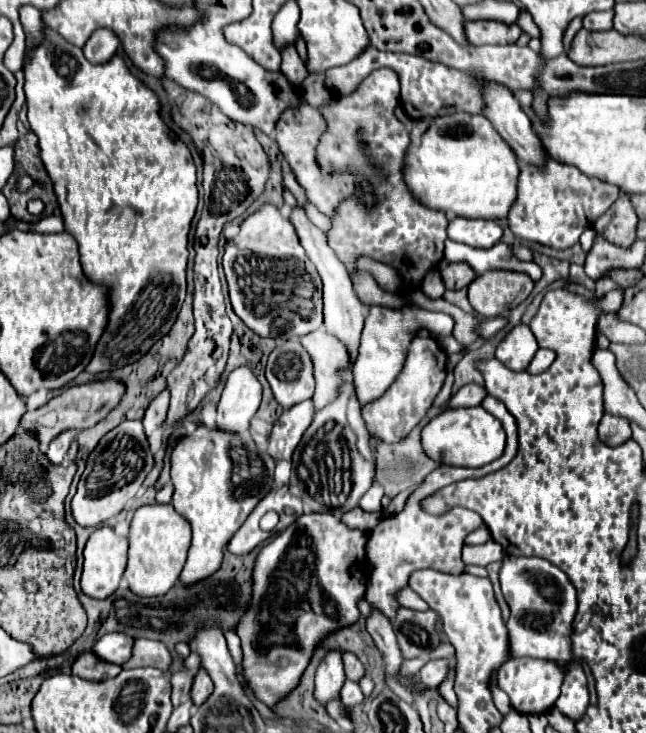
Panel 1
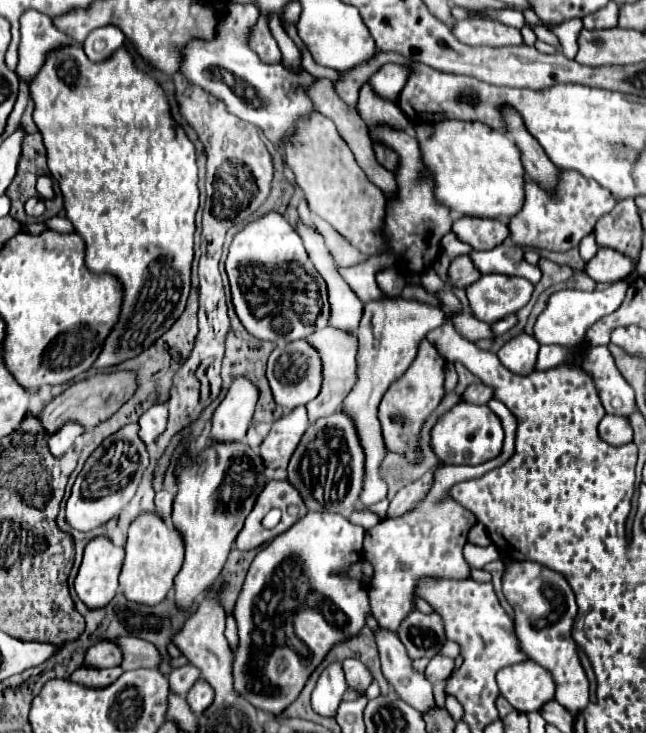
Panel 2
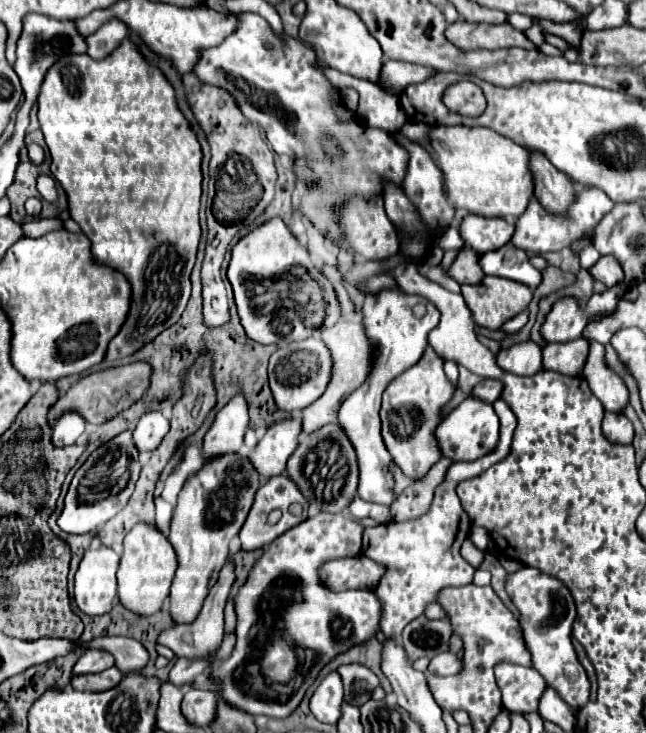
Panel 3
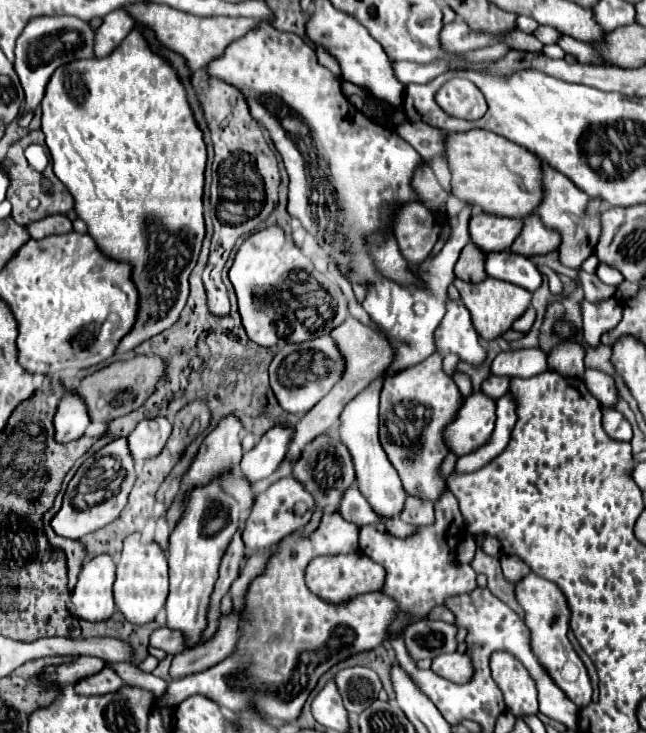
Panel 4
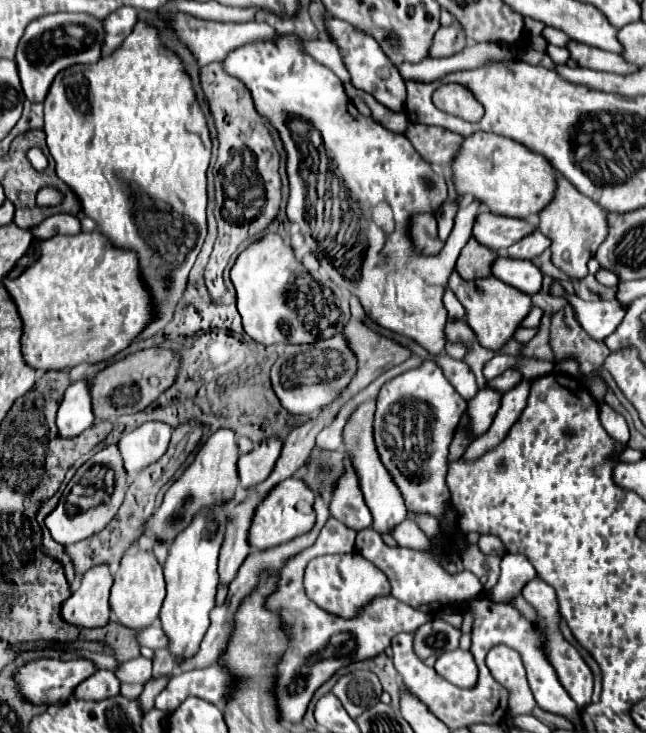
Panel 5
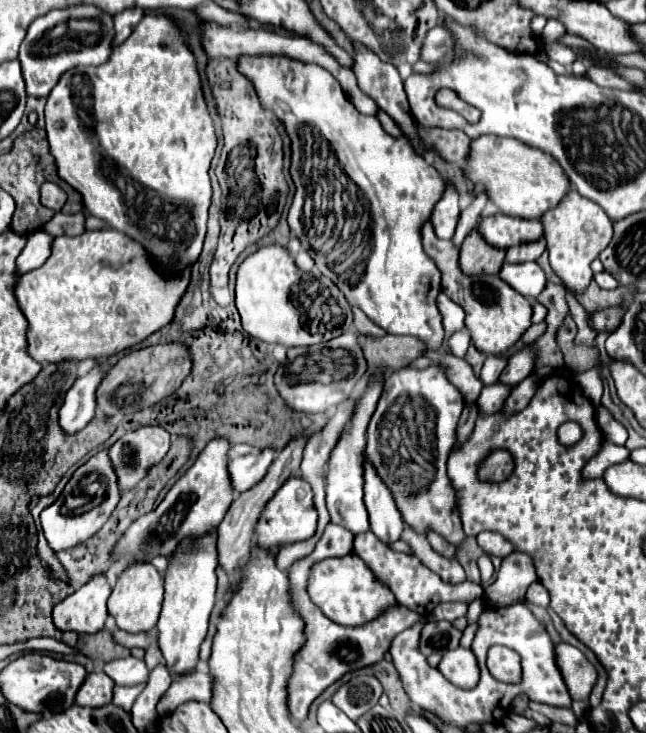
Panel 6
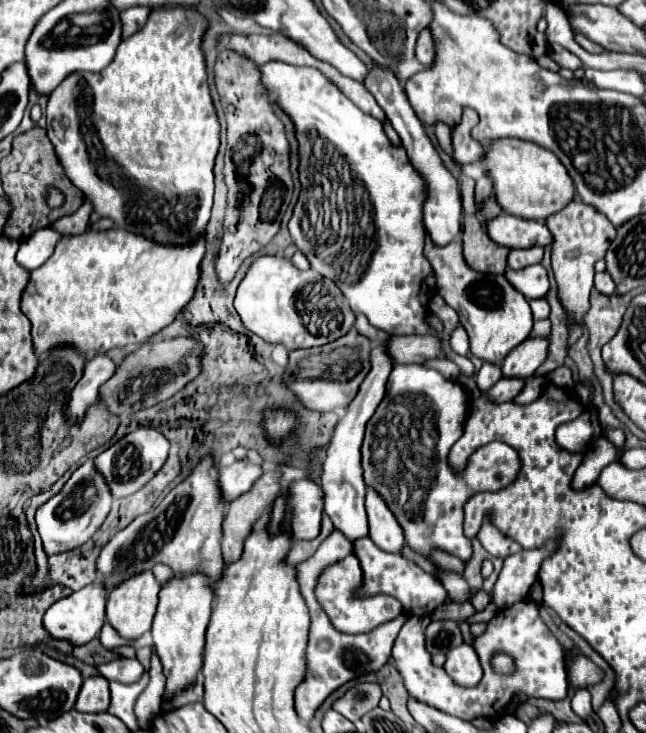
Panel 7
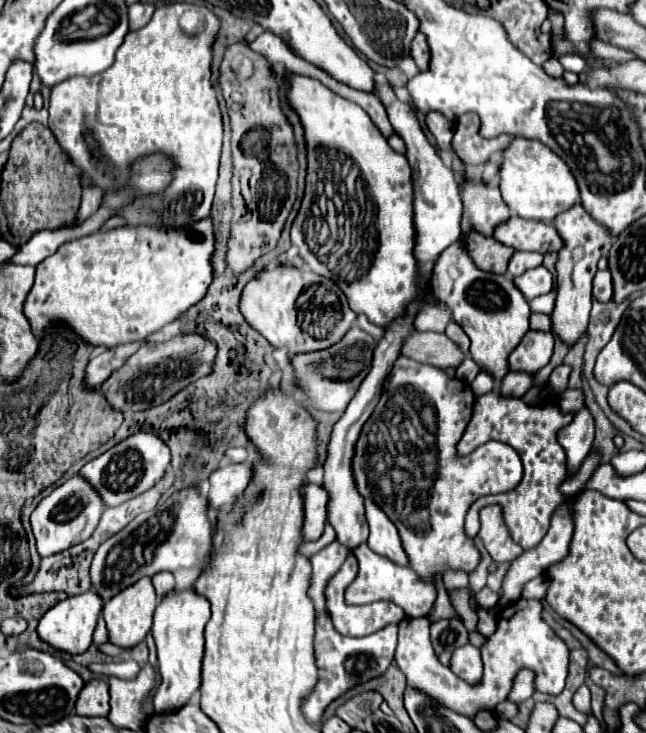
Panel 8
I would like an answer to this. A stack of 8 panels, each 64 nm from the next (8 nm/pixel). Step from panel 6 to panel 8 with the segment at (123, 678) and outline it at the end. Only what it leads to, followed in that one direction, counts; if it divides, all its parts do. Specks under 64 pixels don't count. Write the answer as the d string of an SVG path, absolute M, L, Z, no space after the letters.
M134 660L126 662L112 662L112 664L88 664L88 669L95 674L108 674L108 676L120 676L120 678L134 678L138 674L140 666Z

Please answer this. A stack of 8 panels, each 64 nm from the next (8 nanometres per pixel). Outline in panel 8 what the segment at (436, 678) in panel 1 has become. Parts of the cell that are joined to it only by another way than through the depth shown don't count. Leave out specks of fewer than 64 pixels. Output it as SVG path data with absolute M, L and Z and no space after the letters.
M472 644L458 648L452 654L450 670L454 670L454 674L458 674L460 678L466 678L466 682L478 682L478 678L482 678L480 650Z

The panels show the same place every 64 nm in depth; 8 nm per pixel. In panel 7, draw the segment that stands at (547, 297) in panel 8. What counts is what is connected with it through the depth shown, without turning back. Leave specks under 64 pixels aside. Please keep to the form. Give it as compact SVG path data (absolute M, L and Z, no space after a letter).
M546 298L532 300L530 306L532 306L532 312L534 312L534 318L548 318L548 314L550 314L550 304L548 304Z

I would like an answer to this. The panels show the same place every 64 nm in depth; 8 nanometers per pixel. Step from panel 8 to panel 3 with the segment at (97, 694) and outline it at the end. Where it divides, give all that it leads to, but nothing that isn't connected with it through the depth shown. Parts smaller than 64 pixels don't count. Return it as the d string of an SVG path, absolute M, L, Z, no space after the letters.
M108 668L100 674L86 674L86 676L72 678L72 686L74 690L80 692L104 692L118 686L120 680L122 680L122 672L118 668Z

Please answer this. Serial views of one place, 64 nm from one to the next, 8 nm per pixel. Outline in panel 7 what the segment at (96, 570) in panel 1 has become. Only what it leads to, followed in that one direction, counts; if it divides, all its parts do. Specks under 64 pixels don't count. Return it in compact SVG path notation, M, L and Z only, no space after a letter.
M102 584L86 586L86 588L70 594L68 598L58 600L56 604L52 604L48 608L48 612L44 614L42 626L54 640L66 640L72 646L84 646L92 638L98 636L98 632L102 628L102 622L106 620L104 604L106 604L106 590L102 590Z

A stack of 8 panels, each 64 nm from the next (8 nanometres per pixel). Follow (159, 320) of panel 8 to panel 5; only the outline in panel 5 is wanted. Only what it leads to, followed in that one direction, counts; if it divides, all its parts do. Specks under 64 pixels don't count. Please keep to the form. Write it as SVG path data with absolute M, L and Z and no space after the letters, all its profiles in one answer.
M88 232L76 236L54 236L42 242L40 260L16 280L4 280L20 318L24 322L22 354L38 370L74 368L82 362L110 360L128 348L156 318L152 296L142 282L138 256L132 250L114 246L104 234Z

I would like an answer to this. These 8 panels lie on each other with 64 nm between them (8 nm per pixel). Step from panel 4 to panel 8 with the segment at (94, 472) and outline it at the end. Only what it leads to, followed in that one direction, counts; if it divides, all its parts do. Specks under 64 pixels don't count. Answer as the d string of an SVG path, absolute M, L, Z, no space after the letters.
M78 474L72 480L58 486L56 490L52 490L46 498L42 498L42 502L30 514L30 526L32 526L32 532L36 538L36 550L38 550L40 558L58 554L58 552L90 538L98 524L98 518L102 516L102 510L104 510L104 506L102 506L102 500L98 498L96 490L92 490L90 484L84 478L80 478Z

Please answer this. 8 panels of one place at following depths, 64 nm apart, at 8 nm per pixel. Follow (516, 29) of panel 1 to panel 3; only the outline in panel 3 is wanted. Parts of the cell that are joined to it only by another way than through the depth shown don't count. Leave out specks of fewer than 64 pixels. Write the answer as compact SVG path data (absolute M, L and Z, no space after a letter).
M454 22L446 28L444 36L460 50L498 50L498 48L526 48L532 50L536 44L532 44L524 32L512 28L510 24L506 26L474 26L470 22Z

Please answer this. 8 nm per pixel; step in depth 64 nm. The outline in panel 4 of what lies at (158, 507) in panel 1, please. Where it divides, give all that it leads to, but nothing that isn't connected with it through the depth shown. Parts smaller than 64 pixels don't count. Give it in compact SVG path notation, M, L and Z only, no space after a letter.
M132 534L124 542L122 558L116 568L116 582L114 582L114 604L116 610L128 620L130 624L148 624L156 618L162 610L168 594L168 570L166 570L166 554L154 542L144 546L140 542L140 534Z

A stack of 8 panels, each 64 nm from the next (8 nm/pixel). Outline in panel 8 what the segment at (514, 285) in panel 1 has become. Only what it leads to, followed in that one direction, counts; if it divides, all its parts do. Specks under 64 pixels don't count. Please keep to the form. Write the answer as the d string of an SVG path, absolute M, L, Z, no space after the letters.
M456 242L438 256L432 274L432 292L434 298L450 306L454 322L460 324L460 328L468 334L472 342L470 346L472 360L494 380L500 382L510 370L508 366L510 352L518 346L526 330L530 330L528 300L514 286L512 278L482 272L480 268L474 266L464 244Z

